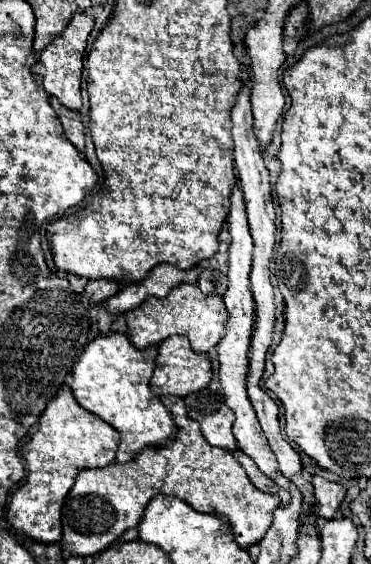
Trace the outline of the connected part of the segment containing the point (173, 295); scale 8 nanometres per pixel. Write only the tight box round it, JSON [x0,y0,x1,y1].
[126,283,228,353]

